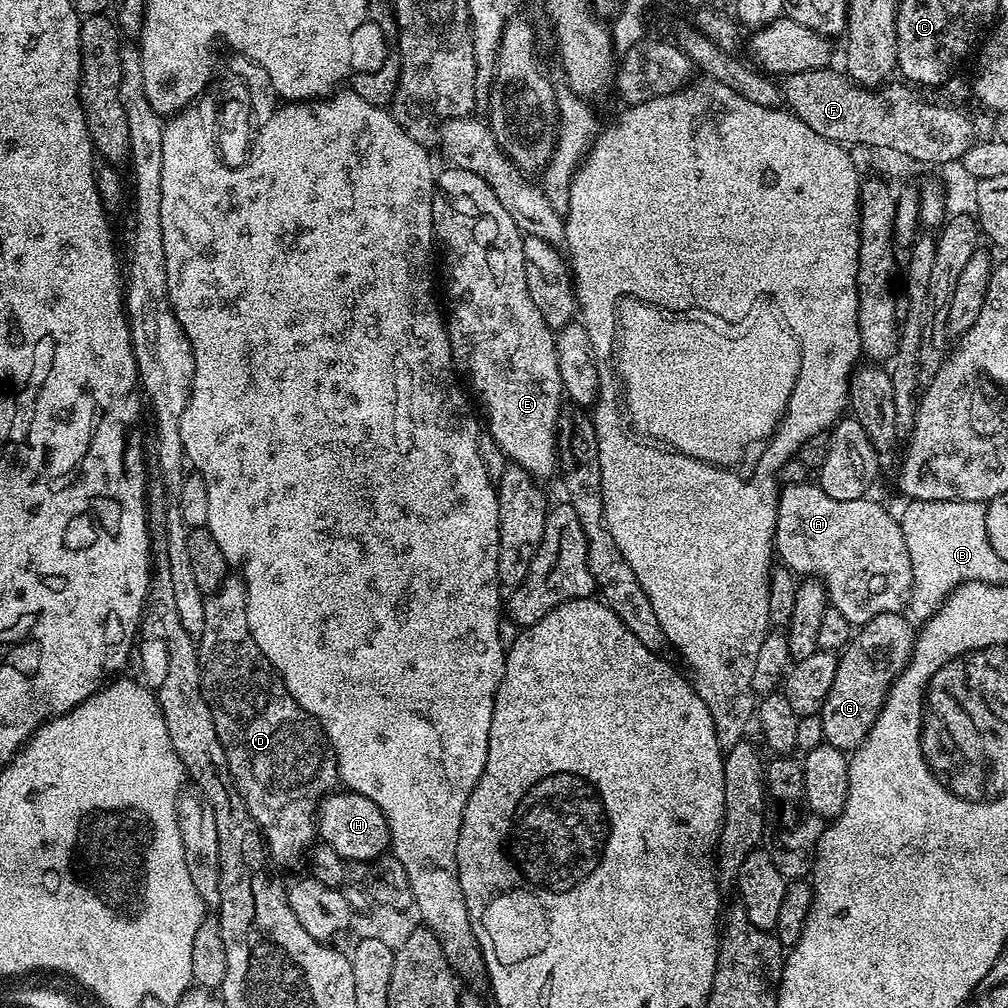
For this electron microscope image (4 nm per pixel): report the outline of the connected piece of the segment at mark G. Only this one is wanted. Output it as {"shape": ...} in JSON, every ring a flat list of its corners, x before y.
{"shape":[[883,612,870,622,859,625,854,635,844,649,839,653,836,662,834,683,830,685,830,694,824,696,818,713,822,722,824,743,841,748,846,754,851,753,870,734,874,722,884,705,884,699,892,688,893,682,900,676,901,670,907,666,908,659,912,656,912,649,916,647,916,632,914,625,907,615,899,612]]}

